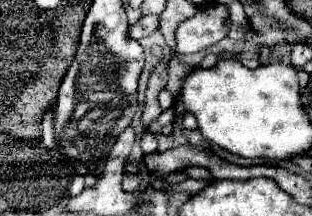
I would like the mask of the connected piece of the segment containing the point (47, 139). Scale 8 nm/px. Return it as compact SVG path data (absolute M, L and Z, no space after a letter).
M48 111L42 119L42 141L47 149L56 148L54 131L52 131L52 111Z

